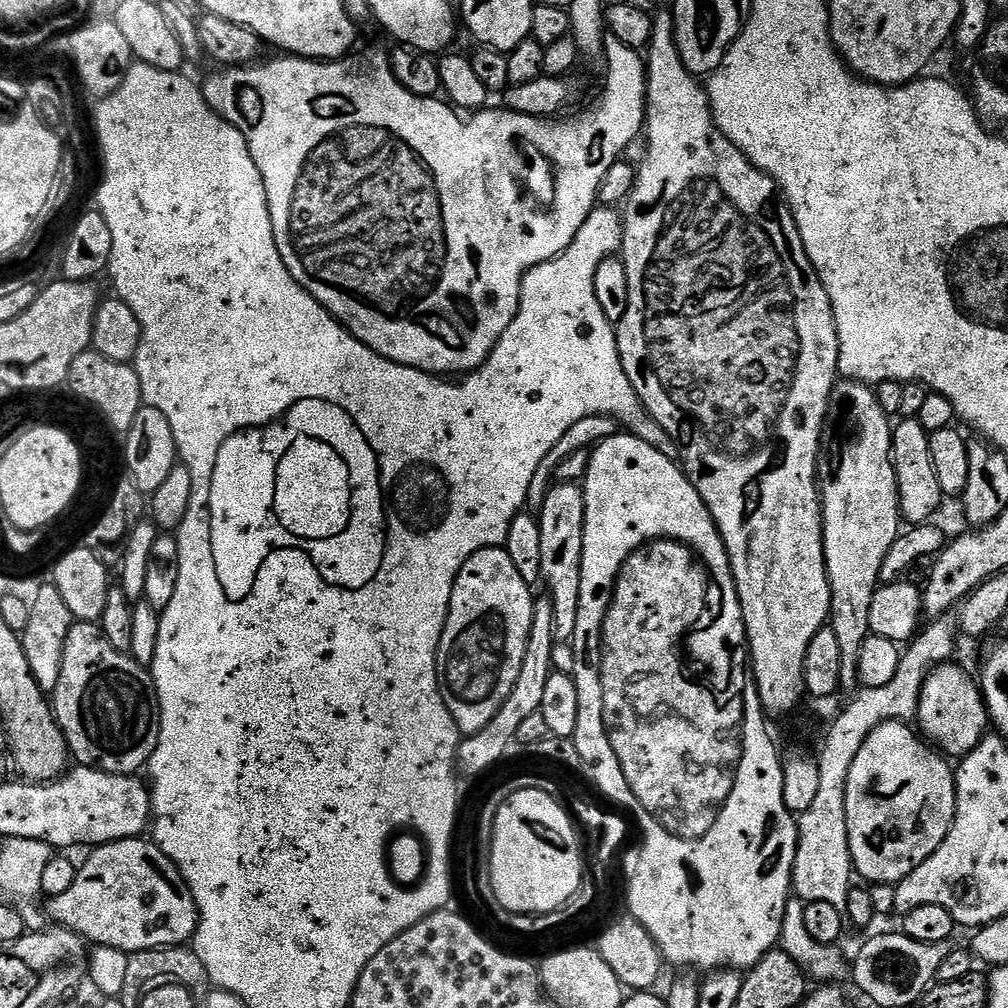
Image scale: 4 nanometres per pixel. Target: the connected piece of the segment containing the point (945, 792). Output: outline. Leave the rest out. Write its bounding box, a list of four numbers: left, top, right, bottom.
[846,720,956,886]

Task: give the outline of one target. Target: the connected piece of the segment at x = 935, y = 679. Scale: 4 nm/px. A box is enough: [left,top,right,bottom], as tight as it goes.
[916,662,990,758]

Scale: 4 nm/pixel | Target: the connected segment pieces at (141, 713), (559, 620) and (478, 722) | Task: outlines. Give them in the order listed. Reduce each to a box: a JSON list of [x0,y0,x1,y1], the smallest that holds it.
[[50,622,160,776],[538,483,586,641],[436,547,534,736]]

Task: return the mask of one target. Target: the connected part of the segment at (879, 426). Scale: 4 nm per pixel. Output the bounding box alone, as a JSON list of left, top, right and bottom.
[816,379,902,690]

